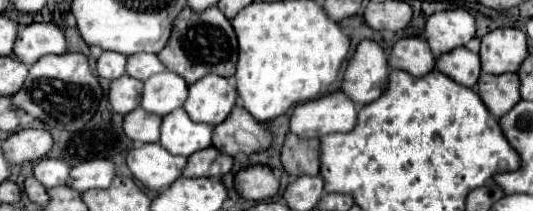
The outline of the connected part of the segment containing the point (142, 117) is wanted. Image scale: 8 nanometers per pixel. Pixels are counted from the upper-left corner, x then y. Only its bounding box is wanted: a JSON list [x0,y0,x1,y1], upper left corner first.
[123,107,161,143]

